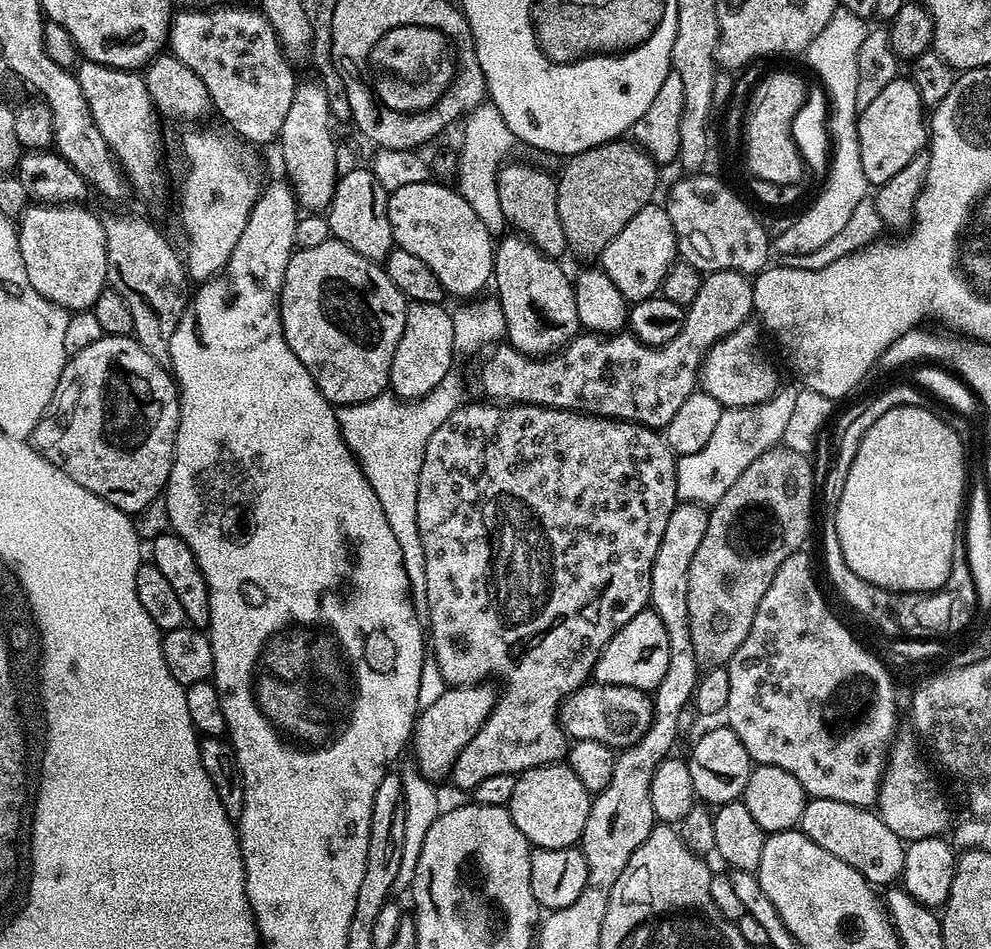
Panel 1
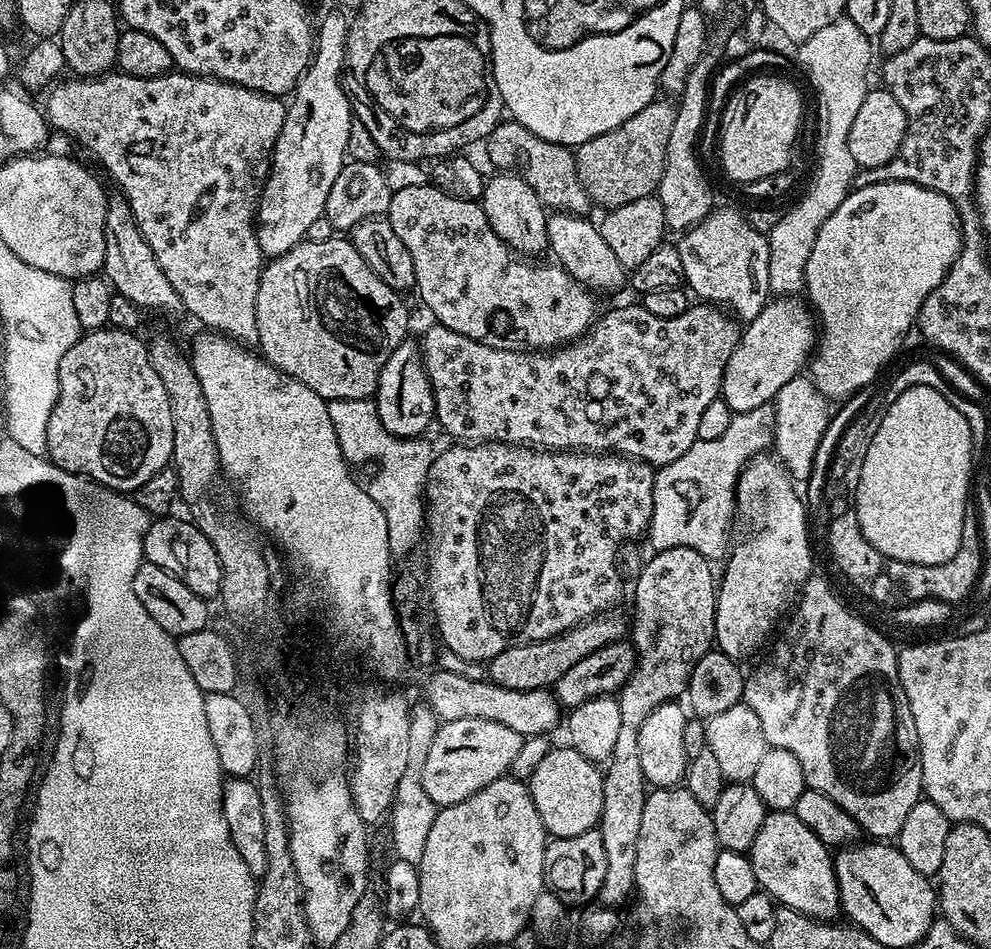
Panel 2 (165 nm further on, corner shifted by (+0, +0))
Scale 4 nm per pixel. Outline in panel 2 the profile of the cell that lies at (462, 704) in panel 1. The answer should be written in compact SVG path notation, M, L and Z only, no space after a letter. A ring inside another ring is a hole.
M601 614L591 620L585 620L583 624L576 625L551 640L539 640L533 644L511 646L503 650L490 661L492 667L491 683L502 688L517 688L523 692L526 690L548 690L570 670L570 666L578 666L582 658L594 654L594 650L602 650L608 644L615 644L625 639L630 624L620 616L613 614Z

